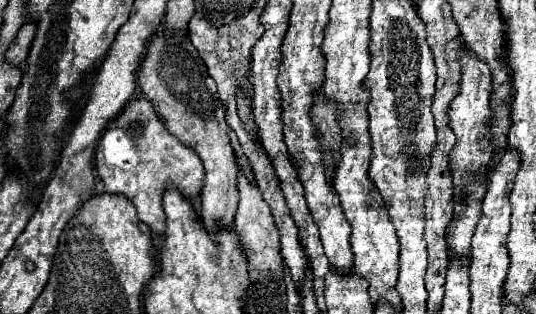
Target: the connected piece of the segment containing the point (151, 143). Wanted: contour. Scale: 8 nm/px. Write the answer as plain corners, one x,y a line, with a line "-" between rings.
145,97
127,101
121,113
107,125
95,151
95,169
105,183
105,191
125,195
137,207
139,219
159,235
165,231
161,197
167,181
175,183
189,201
201,193
203,185
201,159
165,129

